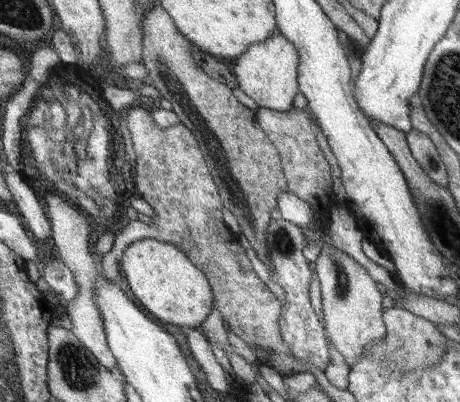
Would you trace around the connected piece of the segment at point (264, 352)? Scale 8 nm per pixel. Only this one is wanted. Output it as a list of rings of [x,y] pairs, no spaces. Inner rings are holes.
[[[136,107],[131,109],[131,121],[128,128],[131,131],[131,140],[135,150],[135,164],[133,169],[135,173],[135,184],[137,195],[140,196],[155,212],[153,222],[149,225],[145,223],[128,222],[121,229],[118,235],[116,245],[113,250],[103,257],[100,262],[104,273],[112,280],[119,282],[119,272],[122,268],[123,252],[127,246],[133,242],[143,239],[155,239],[164,241],[169,244],[181,248],[190,260],[194,262],[198,268],[210,279],[214,291],[215,310],[221,312],[221,316],[232,333],[235,333],[242,341],[249,344],[251,348],[256,348],[256,354],[259,357],[259,362],[262,365],[273,368],[281,376],[291,376],[297,373],[303,373],[309,366],[299,364],[291,351],[285,345],[281,332],[281,312],[282,303],[279,301],[269,287],[261,282],[261,278],[255,274],[251,260],[247,258],[247,252],[241,248],[239,240],[235,240],[235,236],[229,232],[229,228],[223,222],[223,206],[219,193],[217,192],[217,183],[214,180],[213,174],[210,172],[210,167],[206,163],[205,153],[201,149],[201,145],[197,142],[197,138],[190,132],[190,129],[183,123],[175,126],[164,128],[158,126],[154,121],[153,112],[148,109]]]

